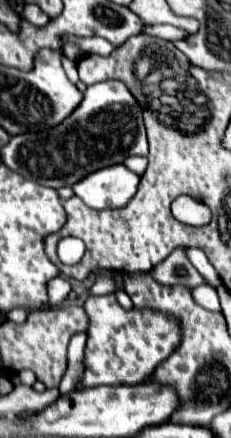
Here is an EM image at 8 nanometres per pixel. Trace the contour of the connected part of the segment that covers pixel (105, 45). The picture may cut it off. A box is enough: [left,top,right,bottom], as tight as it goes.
[63,35,115,55]

